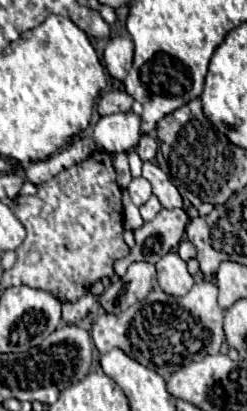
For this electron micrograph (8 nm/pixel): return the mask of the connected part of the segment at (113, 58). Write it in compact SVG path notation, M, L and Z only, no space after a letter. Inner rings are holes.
M117 36L113 38L103 54L107 72L115 80L123 80L131 68L133 62L133 40L129 36Z

